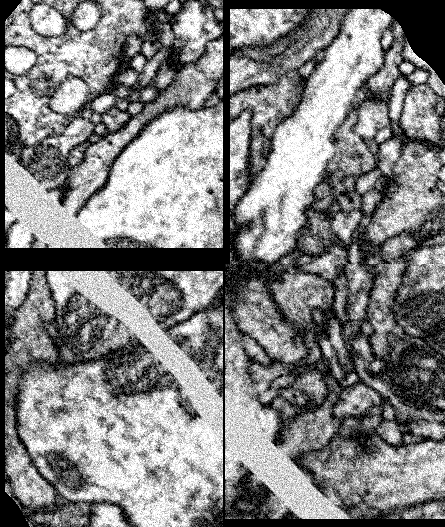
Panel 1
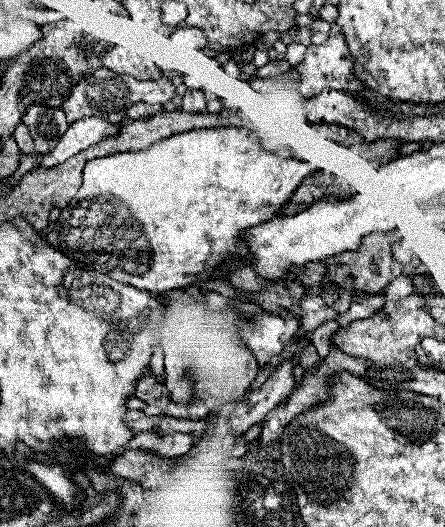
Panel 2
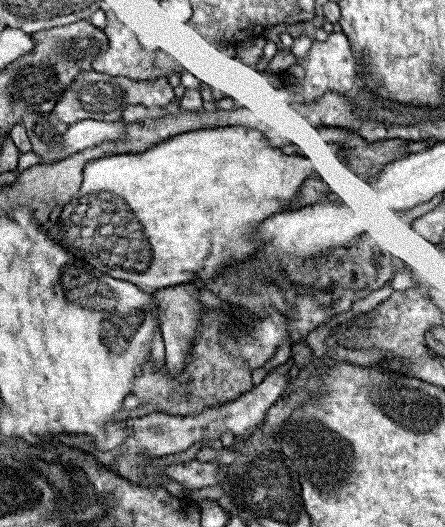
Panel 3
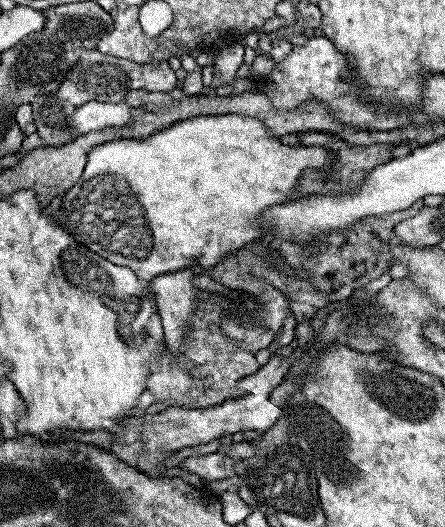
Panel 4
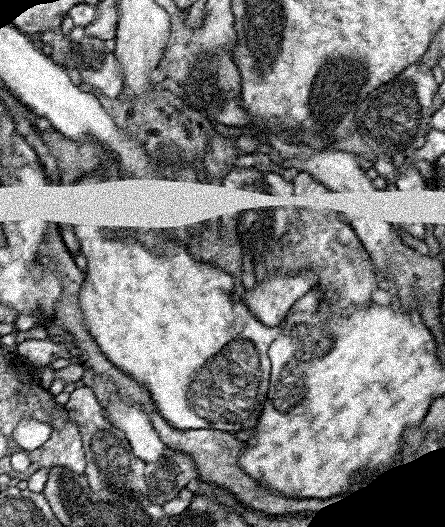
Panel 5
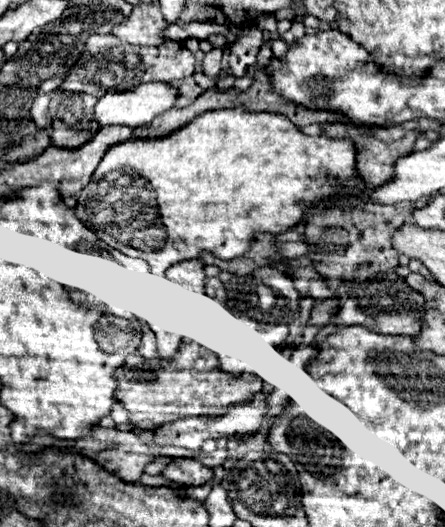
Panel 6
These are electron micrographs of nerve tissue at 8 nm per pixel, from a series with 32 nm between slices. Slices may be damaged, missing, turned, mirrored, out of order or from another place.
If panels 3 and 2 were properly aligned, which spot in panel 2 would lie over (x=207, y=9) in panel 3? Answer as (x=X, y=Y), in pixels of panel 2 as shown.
(x=202, y=12)

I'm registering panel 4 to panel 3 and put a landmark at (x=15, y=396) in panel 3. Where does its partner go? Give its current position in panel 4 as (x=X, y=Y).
(x=32, y=393)

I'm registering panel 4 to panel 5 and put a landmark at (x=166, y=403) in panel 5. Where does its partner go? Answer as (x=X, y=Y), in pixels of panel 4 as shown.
(x=122, y=152)

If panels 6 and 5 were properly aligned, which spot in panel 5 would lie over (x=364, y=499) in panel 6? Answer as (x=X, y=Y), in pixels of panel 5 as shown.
(x=363, y=26)

